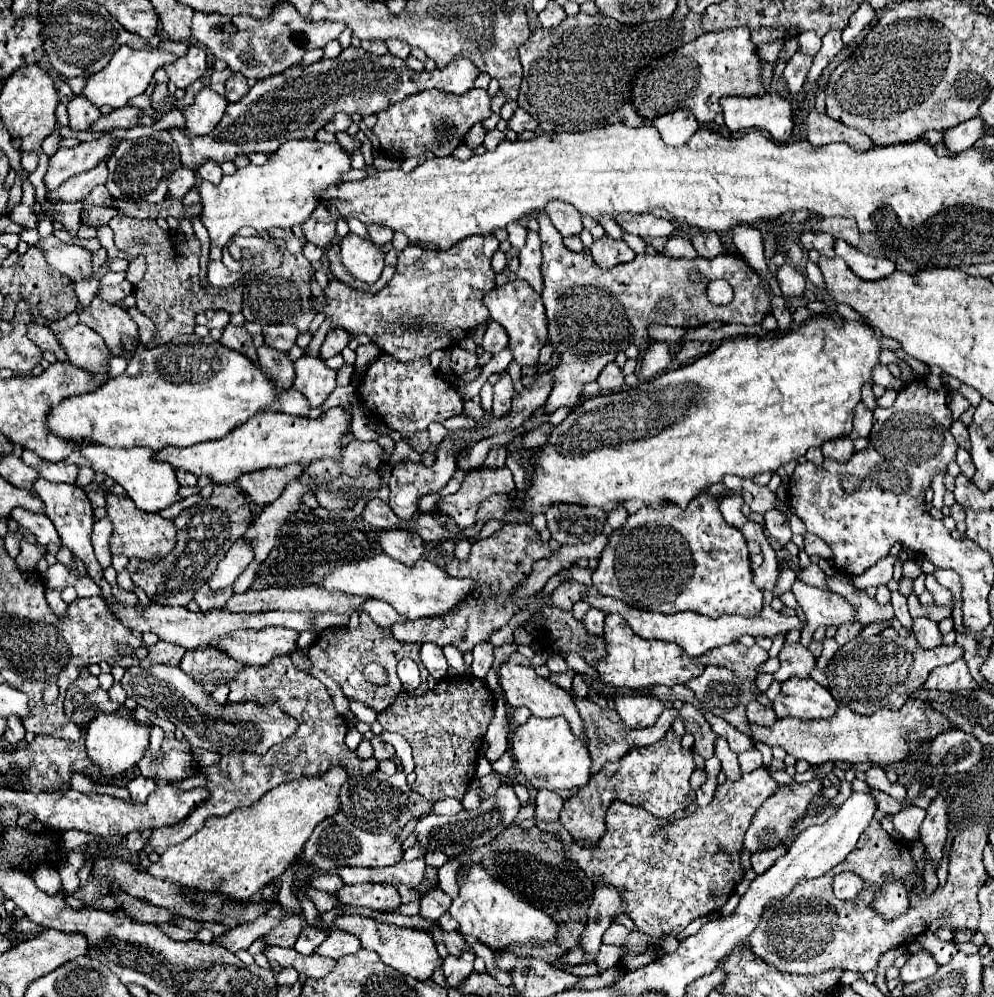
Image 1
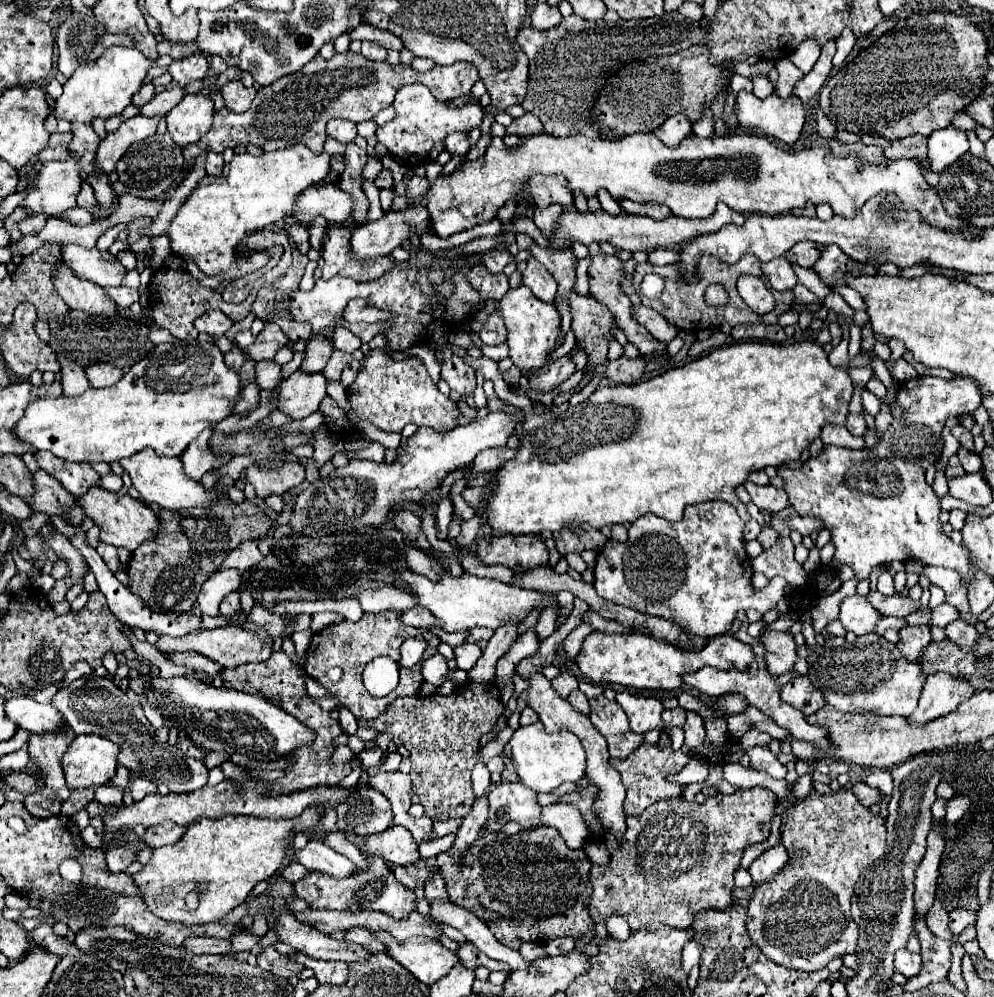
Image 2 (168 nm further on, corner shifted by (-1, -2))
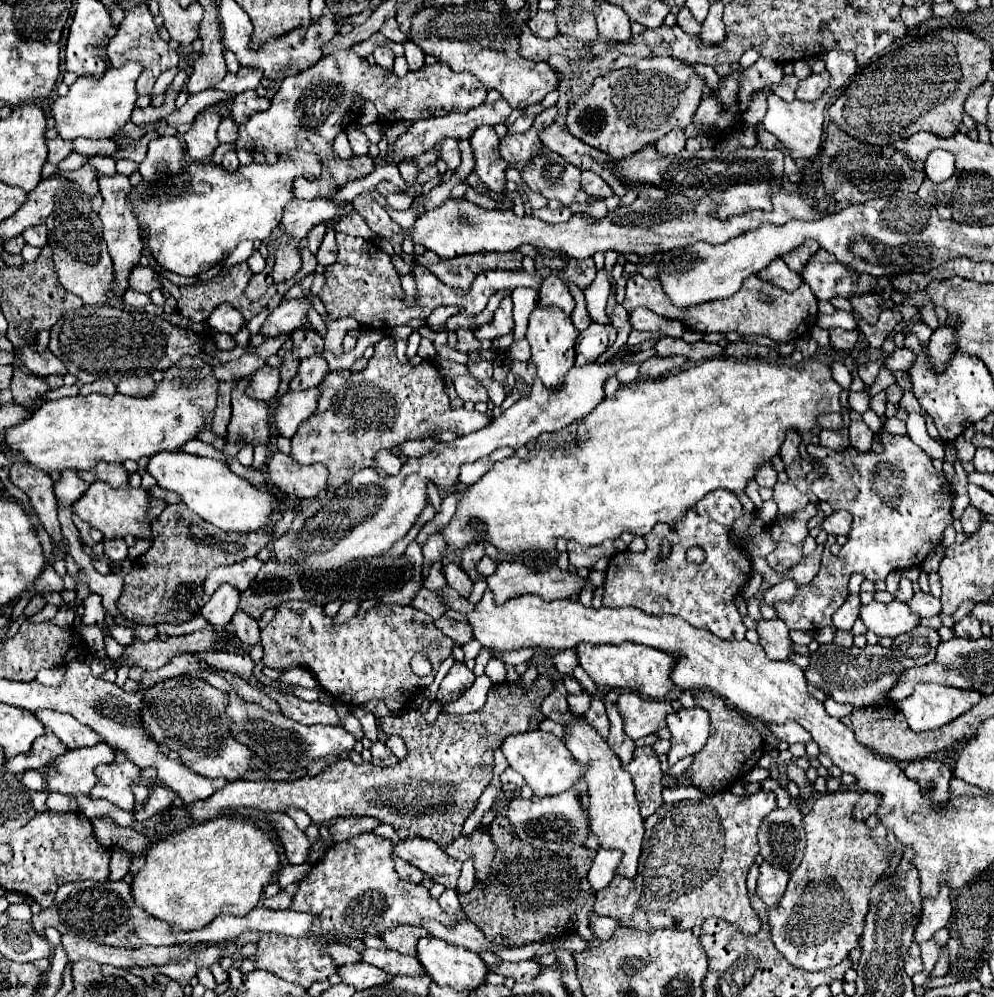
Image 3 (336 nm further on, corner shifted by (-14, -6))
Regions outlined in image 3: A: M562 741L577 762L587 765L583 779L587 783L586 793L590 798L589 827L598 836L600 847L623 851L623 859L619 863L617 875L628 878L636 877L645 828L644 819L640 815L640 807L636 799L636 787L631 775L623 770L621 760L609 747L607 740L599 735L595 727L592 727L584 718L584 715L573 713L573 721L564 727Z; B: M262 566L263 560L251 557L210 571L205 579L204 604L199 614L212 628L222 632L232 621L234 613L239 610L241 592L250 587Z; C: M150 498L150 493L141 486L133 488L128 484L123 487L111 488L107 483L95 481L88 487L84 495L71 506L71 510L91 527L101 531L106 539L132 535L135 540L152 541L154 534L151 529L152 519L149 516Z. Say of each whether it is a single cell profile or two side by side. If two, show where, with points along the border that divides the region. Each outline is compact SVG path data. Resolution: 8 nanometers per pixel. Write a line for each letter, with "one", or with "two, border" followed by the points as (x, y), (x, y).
A: one
B: two, border (240, 592), (234, 586), (224, 583), (205, 602)
C: one

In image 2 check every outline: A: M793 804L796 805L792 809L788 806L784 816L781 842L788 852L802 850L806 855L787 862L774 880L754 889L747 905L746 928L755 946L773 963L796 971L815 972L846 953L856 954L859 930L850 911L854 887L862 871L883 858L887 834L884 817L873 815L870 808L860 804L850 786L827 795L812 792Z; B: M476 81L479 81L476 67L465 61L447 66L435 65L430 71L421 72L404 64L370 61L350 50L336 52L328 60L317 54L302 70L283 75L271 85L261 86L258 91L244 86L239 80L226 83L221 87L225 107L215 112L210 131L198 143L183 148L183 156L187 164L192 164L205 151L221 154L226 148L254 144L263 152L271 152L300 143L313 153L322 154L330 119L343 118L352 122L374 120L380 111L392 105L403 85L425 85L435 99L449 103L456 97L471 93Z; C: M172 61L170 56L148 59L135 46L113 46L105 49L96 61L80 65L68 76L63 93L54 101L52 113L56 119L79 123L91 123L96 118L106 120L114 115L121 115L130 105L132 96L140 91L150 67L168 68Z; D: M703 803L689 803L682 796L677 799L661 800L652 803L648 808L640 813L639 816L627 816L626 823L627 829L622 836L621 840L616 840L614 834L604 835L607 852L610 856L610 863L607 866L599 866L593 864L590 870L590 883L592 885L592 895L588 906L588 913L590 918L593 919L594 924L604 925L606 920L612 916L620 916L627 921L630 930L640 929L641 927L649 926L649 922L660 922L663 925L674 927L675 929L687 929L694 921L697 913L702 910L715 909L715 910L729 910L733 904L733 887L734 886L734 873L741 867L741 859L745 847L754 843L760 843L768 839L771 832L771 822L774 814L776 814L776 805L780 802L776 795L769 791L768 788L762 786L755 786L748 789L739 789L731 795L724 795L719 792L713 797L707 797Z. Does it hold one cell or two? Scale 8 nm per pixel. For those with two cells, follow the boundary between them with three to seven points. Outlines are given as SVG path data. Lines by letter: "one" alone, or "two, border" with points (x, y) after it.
A: one
B: two, border (257, 91), (248, 108), (244, 111), (236, 112), (225, 107)
C: one
D: one

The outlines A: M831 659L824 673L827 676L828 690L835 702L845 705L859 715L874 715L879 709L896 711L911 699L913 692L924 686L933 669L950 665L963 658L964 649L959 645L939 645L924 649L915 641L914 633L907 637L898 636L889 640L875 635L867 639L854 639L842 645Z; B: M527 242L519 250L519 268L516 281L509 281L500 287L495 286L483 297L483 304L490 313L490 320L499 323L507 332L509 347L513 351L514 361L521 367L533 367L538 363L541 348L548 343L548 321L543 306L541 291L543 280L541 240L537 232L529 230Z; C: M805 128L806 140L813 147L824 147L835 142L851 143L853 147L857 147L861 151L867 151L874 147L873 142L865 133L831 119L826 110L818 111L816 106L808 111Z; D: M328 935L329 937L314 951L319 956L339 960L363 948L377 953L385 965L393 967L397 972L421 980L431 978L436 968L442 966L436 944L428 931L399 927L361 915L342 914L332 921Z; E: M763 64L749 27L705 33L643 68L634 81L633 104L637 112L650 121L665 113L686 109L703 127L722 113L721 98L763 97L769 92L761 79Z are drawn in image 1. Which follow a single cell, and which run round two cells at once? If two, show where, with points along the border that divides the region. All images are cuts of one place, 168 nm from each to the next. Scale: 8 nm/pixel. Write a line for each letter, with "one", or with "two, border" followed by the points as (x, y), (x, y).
A: one
B: two, border (518, 278), (524, 280), (539, 293)
C: one
D: two, border (330, 930), (337, 928), (352, 932), (357, 937), (361, 948)
E: one

